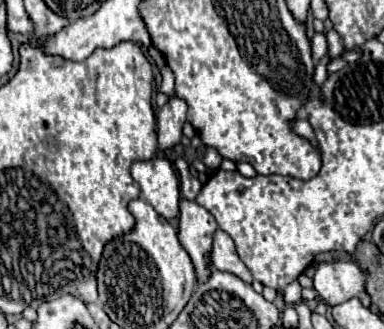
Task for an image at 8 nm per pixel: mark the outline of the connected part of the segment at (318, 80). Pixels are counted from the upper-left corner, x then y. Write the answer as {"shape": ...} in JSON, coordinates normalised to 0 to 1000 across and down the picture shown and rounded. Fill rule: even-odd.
{"shape":[[[849,161],[846,170],[836,182],[831,182],[820,198],[815,240],[818,240],[820,258],[828,267],[836,267],[844,246],[854,234],[852,198],[857,185],[859,185],[857,167],[854,161]]]}

